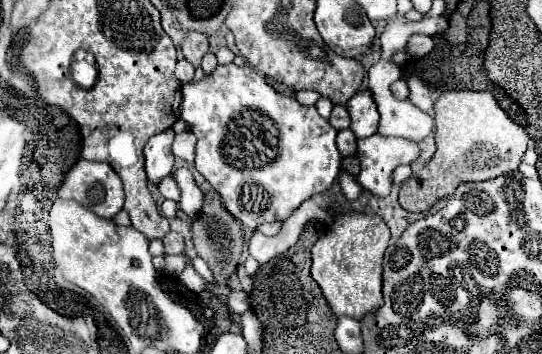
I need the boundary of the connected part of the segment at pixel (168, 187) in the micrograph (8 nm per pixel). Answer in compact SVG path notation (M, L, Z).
M164 177L158 185L160 193L166 197L166 199L172 199L172 201L178 201L180 199L180 189L176 185L176 181L172 177Z

